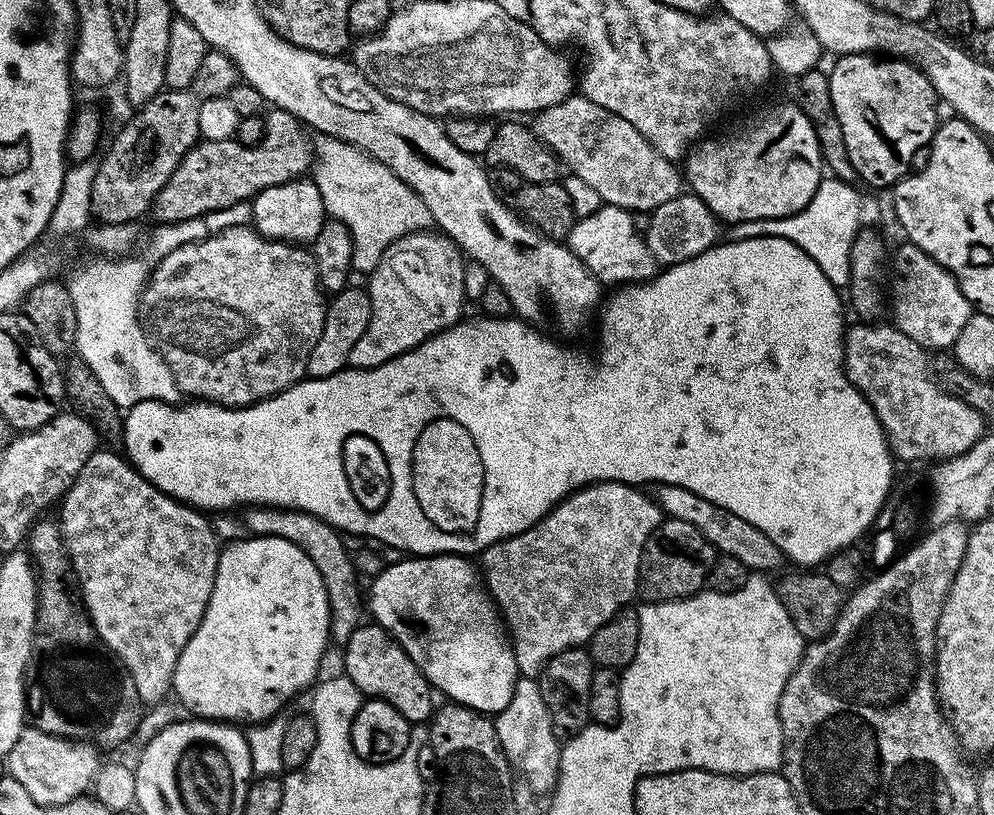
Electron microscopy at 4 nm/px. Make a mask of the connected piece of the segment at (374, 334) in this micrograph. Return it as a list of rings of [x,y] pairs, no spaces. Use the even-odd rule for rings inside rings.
[[[436,230],[407,232],[384,251],[378,266],[367,277],[366,291],[370,298],[370,326],[366,334],[354,342],[348,359],[349,368],[373,368],[390,362],[411,348],[417,348],[423,340],[429,340],[445,328],[460,323],[466,297],[464,294],[464,270],[466,260],[457,246],[447,236]]]

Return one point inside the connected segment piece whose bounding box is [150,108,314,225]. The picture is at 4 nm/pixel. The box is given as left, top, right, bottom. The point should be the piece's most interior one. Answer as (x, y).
(214, 174)

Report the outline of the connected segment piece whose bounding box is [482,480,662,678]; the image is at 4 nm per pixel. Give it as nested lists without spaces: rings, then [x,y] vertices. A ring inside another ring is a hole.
[[[608,480],[605,484],[590,484],[587,488],[579,488],[577,492],[572,492],[564,500],[561,500],[538,523],[530,526],[530,530],[520,533],[519,536],[511,536],[509,540],[500,540],[497,544],[492,544],[484,549],[482,553],[482,559],[484,559],[482,580],[492,599],[495,600],[497,608],[500,609],[500,615],[512,641],[512,649],[516,655],[516,670],[520,676],[539,677],[550,657],[558,655],[562,650],[587,645],[588,641],[592,639],[592,635],[602,625],[610,622],[610,618],[614,618],[614,614],[629,607],[633,603],[632,599],[638,596],[642,550],[646,546],[650,534],[654,534],[654,530],[660,525],[662,519],[660,506],[649,493],[647,496],[644,492],[647,491],[631,484],[615,484],[613,480]]]

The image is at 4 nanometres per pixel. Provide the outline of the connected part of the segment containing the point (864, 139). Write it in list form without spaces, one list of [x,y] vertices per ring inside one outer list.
[[[854,53],[841,55],[836,65],[827,73],[830,86],[830,102],[842,128],[845,139],[848,164],[866,183],[867,187],[891,189],[898,181],[903,180],[913,167],[912,159],[929,147],[935,134],[936,103],[938,97],[931,85],[930,78],[915,63],[893,58],[881,58],[876,54]]]

